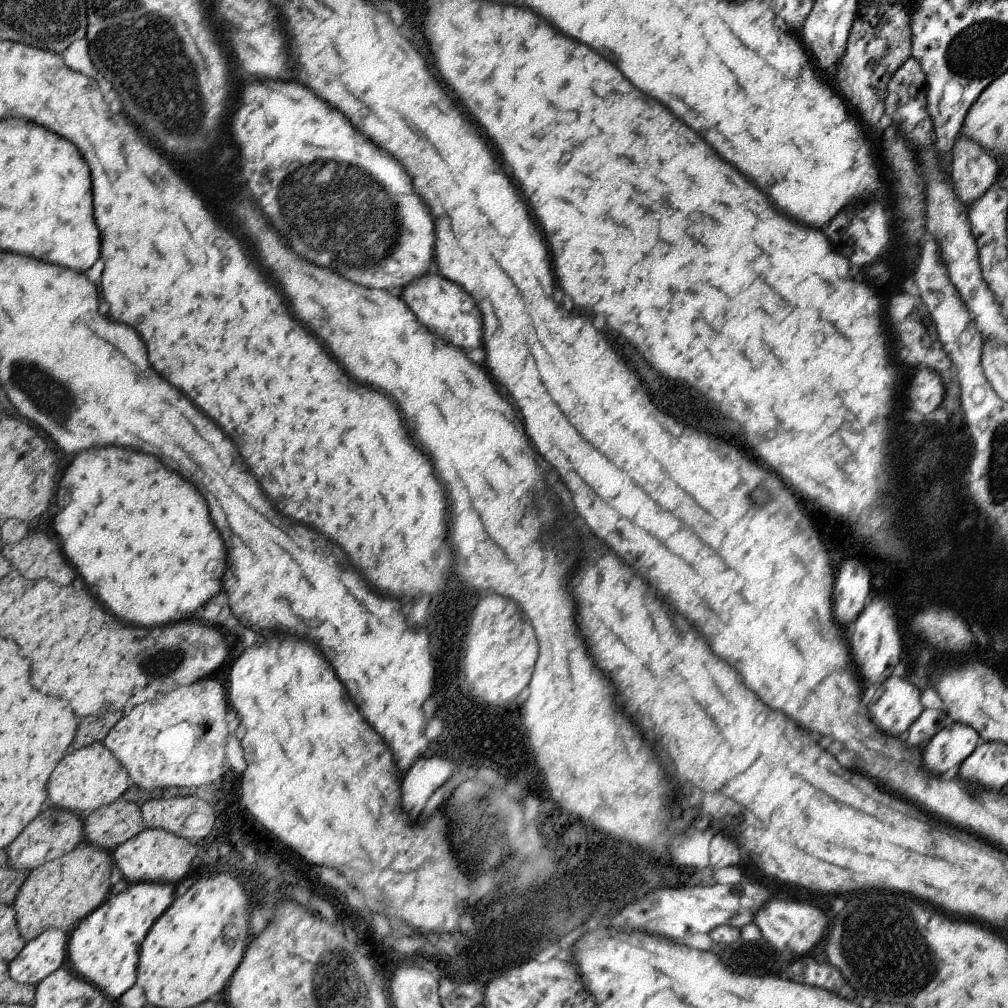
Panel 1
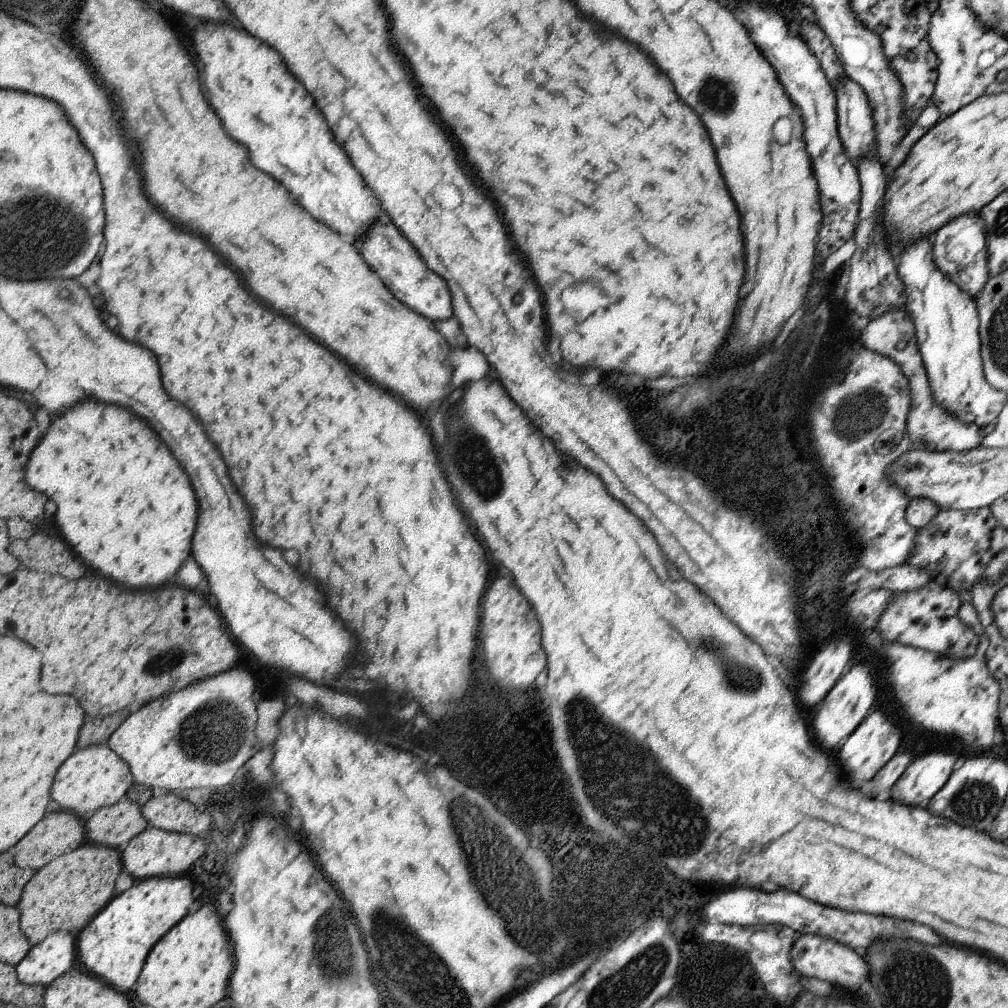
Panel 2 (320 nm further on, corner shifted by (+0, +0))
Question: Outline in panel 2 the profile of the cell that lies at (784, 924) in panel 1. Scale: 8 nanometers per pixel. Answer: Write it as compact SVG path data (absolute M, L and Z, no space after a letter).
M798 934L793 944L789 957L793 967L802 976L809 979L820 979L840 988L846 988L850 992L860 991L860 986L869 978L869 964L863 954L858 956L856 952L848 948L840 948L838 944L830 942L828 937L810 934Z

